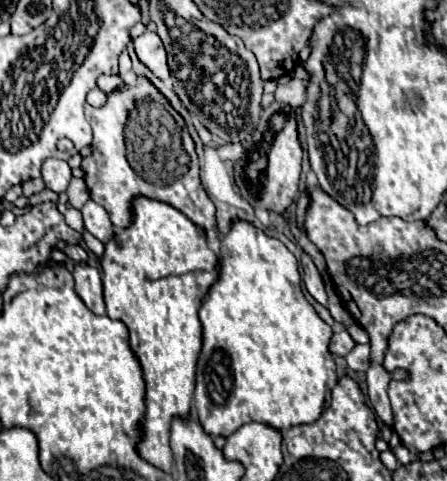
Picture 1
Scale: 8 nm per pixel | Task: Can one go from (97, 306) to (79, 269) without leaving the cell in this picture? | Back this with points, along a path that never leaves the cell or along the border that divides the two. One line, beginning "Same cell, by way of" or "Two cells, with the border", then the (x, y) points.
Same cell, by way of (98, 302), (88, 294)

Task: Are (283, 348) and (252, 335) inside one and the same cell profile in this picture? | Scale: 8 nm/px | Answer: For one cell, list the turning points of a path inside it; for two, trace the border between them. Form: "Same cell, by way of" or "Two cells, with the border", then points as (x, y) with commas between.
Same cell, by way of (271, 337)

